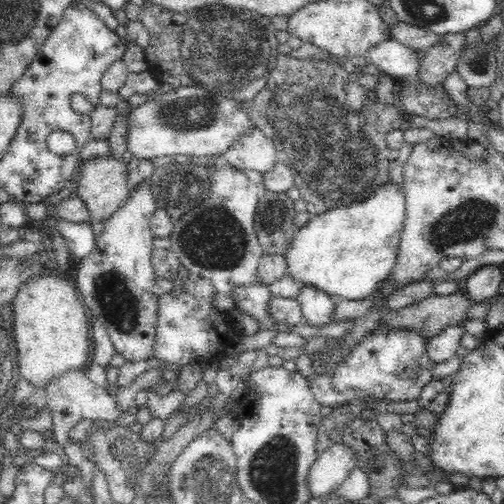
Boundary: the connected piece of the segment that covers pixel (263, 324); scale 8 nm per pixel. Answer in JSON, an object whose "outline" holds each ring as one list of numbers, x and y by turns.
{"outline":[[264,283,238,286,232,292,234,306,256,319,260,329,272,329,276,324,274,317,268,313,271,296,269,285]]}

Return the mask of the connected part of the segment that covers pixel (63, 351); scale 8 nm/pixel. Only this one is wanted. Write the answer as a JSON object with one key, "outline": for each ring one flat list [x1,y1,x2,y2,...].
{"outline":[[52,265,44,274,26,280,10,302,9,311,15,349,18,352,17,364,20,377,46,390,53,379,64,375,67,371,85,369,92,352,89,317,88,309,82,303,73,280,65,278,61,271,54,269]]}

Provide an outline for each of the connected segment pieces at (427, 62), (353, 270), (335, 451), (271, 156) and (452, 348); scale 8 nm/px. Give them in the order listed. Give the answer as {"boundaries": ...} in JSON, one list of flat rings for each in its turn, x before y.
{"boundaries":[[[452,32,442,35,438,44,434,44,422,55,417,80,425,86,436,86,454,72,461,50,466,46,464,32]],[[391,181,374,187,371,195,364,200,326,209,320,214,313,215,302,228,294,232,292,242,286,248,285,276,295,279,300,286,314,286,330,296,362,300,365,296,372,295,378,284,390,276,396,264,398,244,404,230,404,218,406,218,404,189]],[[333,444,320,454,308,474,307,487,314,498,338,488,357,468,354,450,345,444]],[[256,126,250,133,238,136,221,160,241,171,247,168,261,173,272,170,278,161,275,144]],[[452,324,432,339,427,340,425,352,431,359,431,363,440,364,456,355,465,334,465,329,461,324]]]}

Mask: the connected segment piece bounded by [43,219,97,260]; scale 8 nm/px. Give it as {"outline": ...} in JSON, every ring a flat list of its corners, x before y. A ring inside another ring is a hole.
{"outline":[[44,219,43,228,46,235,51,236,50,233,57,228,61,236,66,240,69,248,69,254,74,254,79,260,88,256,94,248,96,248,96,239,92,231,90,223,86,222,70,222,66,219]]}

